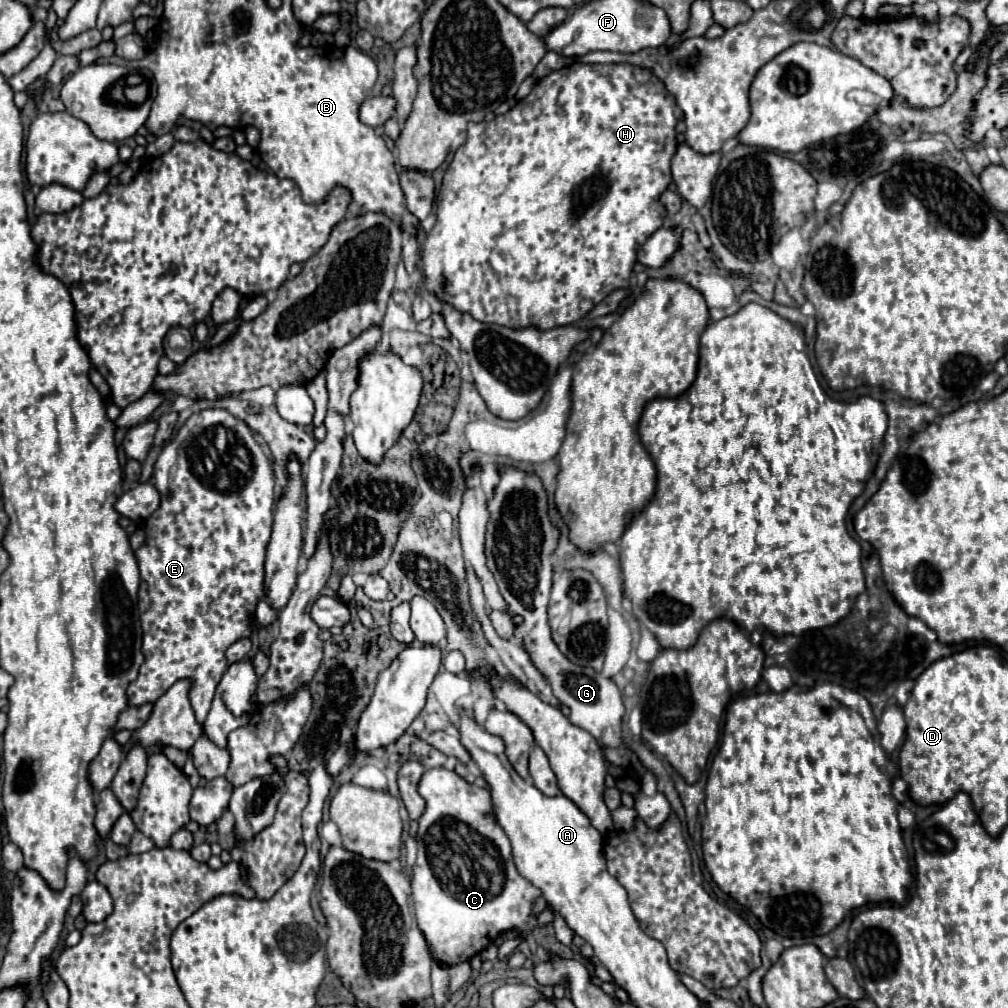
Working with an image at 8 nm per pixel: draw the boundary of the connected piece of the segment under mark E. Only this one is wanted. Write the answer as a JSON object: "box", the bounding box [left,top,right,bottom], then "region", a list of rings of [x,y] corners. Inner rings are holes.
{"box":[128,408,274,726],"region":[[[212,408],[212,410],[202,410],[192,414],[186,424],[180,428],[180,432],[162,448],[162,454],[156,460],[154,466],[154,476],[152,476],[152,484],[156,486],[156,490],[160,492],[160,508],[146,520],[144,532],[146,532],[146,542],[136,550],[136,560],[138,560],[138,568],[140,568],[140,592],[138,592],[138,608],[140,608],[140,622],[142,622],[142,630],[144,630],[144,644],[142,644],[142,652],[146,656],[146,662],[140,666],[140,674],[138,678],[128,686],[128,700],[130,706],[142,706],[146,702],[156,702],[176,680],[182,678],[192,678],[194,680],[194,688],[190,690],[190,702],[196,714],[198,724],[202,726],[212,698],[214,698],[214,688],[218,686],[218,680],[222,678],[222,672],[228,668],[226,662],[226,650],[230,644],[234,644],[240,638],[246,638],[252,634],[252,618],[254,618],[254,610],[258,600],[264,596],[264,560],[266,560],[266,546],[270,540],[270,532],[272,532],[272,504],[274,504],[274,472],[272,472],[272,464],[270,460],[264,456],[262,448],[258,446],[258,442],[252,438],[248,426],[234,418],[230,412],[220,410],[220,408]],[[224,428],[230,436],[230,444],[236,446],[226,446],[224,454],[220,454],[214,446],[214,436],[216,430]],[[210,460],[214,462],[214,466],[218,466],[218,470],[208,472],[204,466],[210,464]]]}

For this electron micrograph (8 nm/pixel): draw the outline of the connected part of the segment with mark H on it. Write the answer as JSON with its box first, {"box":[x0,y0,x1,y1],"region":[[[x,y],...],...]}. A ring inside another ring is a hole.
{"box":[418,62,680,330],"region":[[[574,62],[538,80],[532,92],[526,98],[518,100],[516,106],[510,108],[506,114],[496,116],[490,122],[470,124],[468,140],[454,152],[454,158],[440,186],[436,198],[438,204],[436,226],[428,232],[428,236],[422,242],[422,258],[418,262],[418,270],[422,272],[424,290],[436,294],[444,302],[450,302],[460,312],[472,314],[480,322],[494,322],[508,328],[536,326],[544,330],[578,322],[610,292],[618,288],[628,288],[638,248],[642,248],[648,236],[664,224],[666,210],[660,202],[660,194],[672,182],[670,160],[678,148],[676,142],[678,114],[680,110],[674,104],[674,118],[672,118],[672,96],[666,92],[664,82],[658,80],[652,70],[632,64],[616,64],[614,72],[610,70],[610,66]]]}

